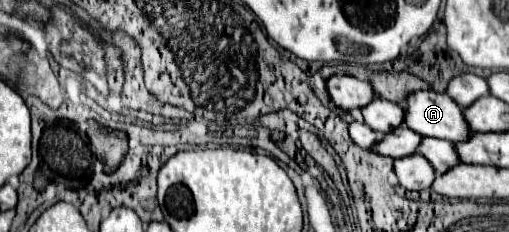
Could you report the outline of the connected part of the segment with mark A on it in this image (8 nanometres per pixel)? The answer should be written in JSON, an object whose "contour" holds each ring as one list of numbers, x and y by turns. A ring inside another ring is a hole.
{"contour":[[418,90,408,96,406,126,422,136,466,142,472,134,462,106,458,106,448,94,436,94,432,90]]}

